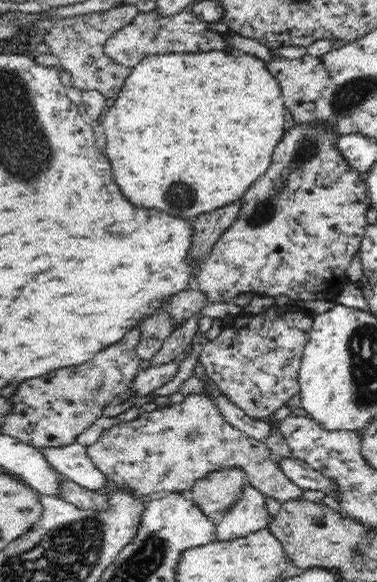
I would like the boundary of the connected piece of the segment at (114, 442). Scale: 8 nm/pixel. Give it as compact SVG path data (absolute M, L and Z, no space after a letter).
M203 393L186 395L178 404L167 401L158 410L140 412L134 420L116 420L112 426L104 428L98 434L98 438L85 448L86 454L104 476L118 485L132 487L138 495L146 495L161 490L188 494L196 479L205 477L210 472L236 468L245 472L247 481L252 488L259 490L266 496L272 496L279 502L290 497L301 496L301 488L283 475L263 440L257 440L239 428L228 424Z

